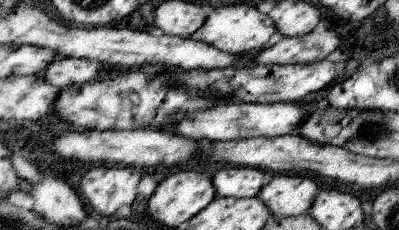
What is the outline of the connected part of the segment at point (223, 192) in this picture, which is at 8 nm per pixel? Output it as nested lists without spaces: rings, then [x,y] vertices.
[[[225,166],[217,170],[211,178],[215,198],[257,198],[259,190],[271,182],[273,172],[263,172],[255,168],[233,168]]]

